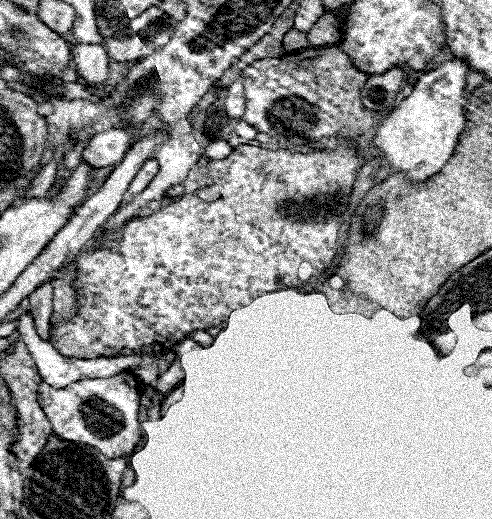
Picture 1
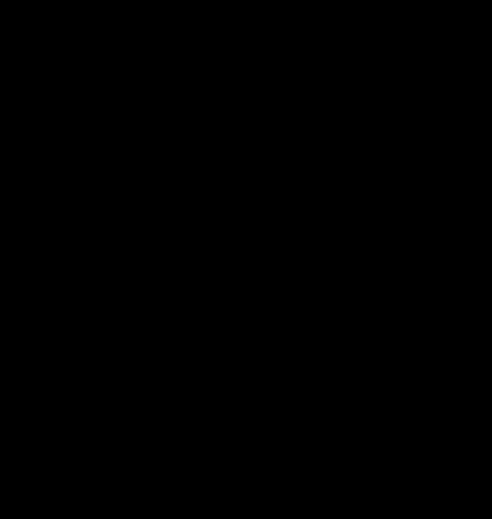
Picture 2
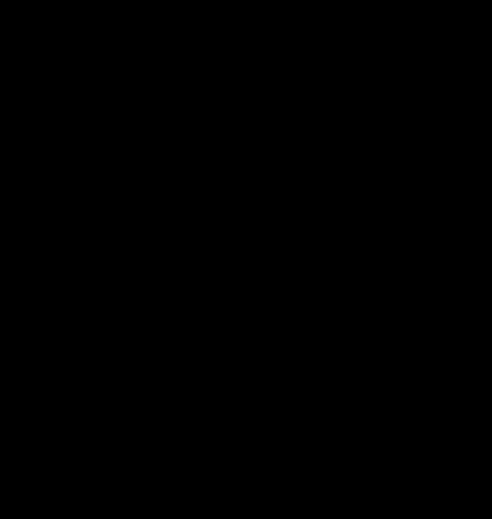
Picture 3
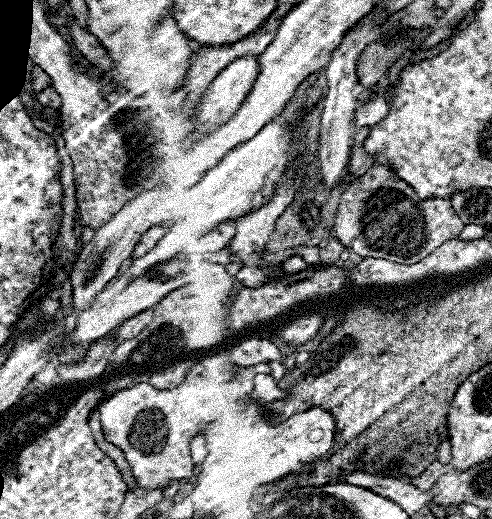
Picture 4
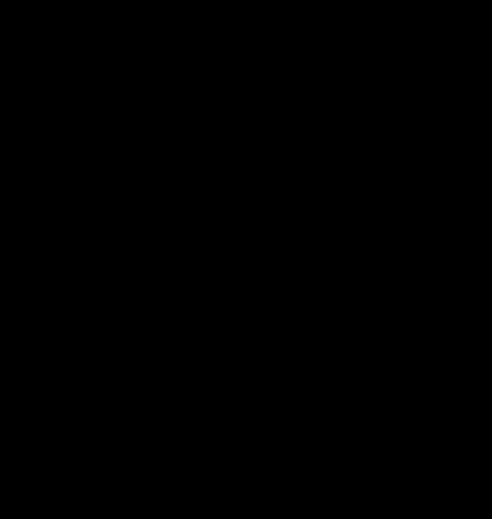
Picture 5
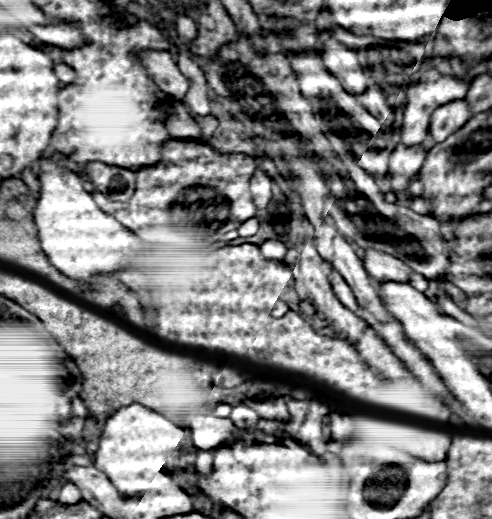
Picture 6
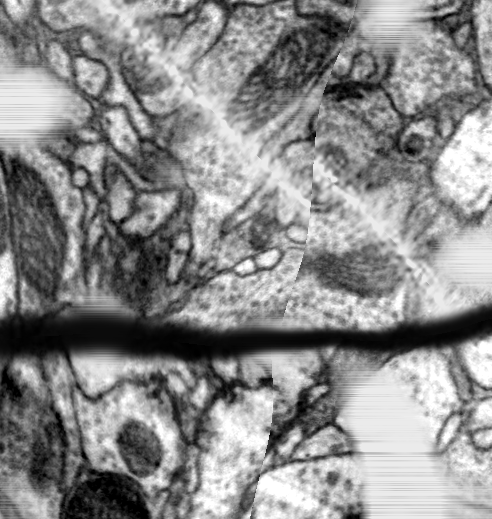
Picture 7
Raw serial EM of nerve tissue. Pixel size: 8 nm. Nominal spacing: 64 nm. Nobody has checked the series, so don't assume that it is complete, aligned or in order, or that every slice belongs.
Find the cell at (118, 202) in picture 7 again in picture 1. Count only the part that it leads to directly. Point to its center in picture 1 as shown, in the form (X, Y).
(72, 160)

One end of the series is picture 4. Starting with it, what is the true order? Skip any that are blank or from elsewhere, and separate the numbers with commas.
4, 6, 1, 7

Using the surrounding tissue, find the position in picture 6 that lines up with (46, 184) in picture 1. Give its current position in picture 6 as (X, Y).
(438, 300)

